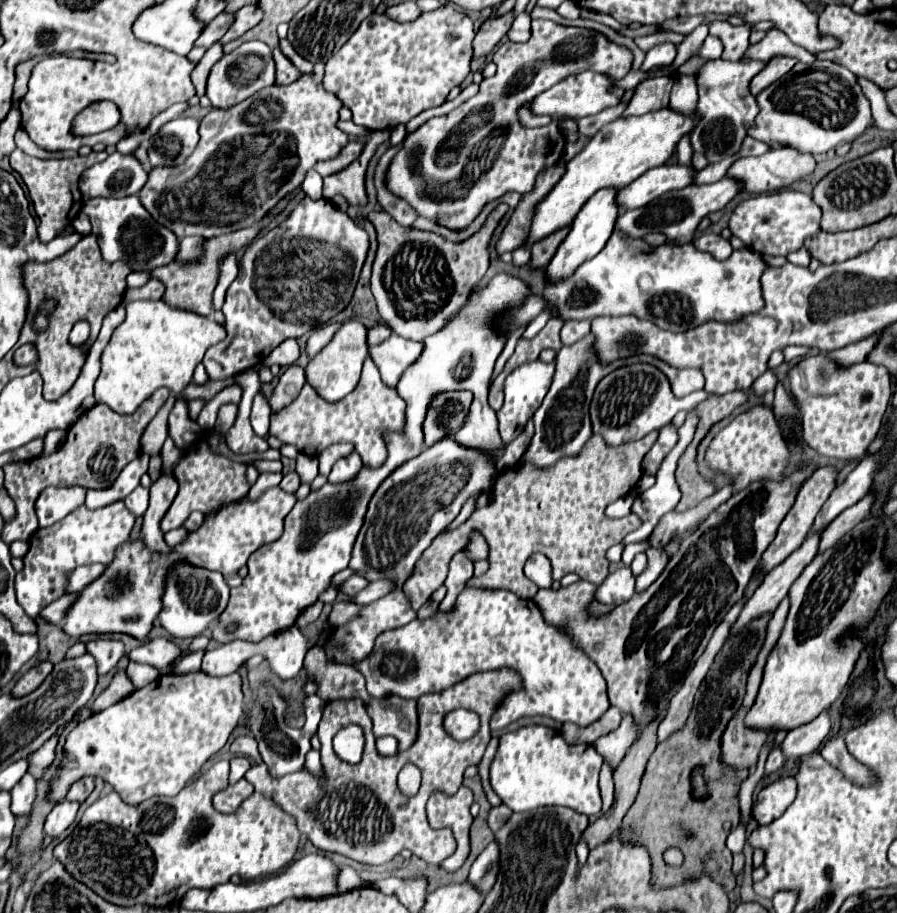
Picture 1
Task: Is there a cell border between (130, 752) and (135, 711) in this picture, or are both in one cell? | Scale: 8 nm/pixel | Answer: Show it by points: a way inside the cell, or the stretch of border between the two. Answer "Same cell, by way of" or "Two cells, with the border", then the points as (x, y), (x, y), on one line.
Same cell, by way of (131, 732)

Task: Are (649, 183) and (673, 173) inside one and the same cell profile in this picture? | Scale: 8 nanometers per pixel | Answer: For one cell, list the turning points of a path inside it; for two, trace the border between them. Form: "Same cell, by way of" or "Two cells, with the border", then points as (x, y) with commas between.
Same cell, by way of (651, 180)

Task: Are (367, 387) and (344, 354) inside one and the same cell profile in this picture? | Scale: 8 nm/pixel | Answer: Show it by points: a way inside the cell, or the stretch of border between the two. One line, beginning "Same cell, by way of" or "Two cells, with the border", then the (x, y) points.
Two cells, with the border (306, 383), (310, 384), (326, 402), (339, 402), (356, 388), (365, 359), (369, 357)

